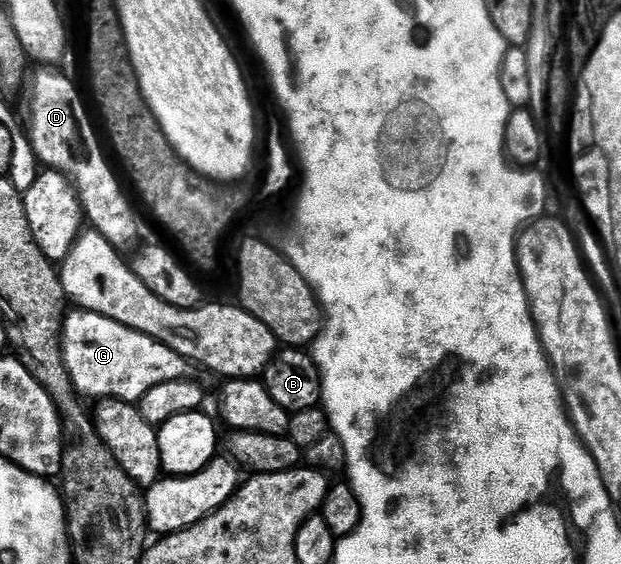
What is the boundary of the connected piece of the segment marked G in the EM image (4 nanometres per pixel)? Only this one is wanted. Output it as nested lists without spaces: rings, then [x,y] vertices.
[[[73,308],[66,313],[61,328],[61,351],[73,387],[86,399],[118,398],[120,402],[137,404],[156,385],[190,377],[191,363],[179,352],[171,352],[167,344],[159,344],[159,340],[151,340],[143,332],[135,332],[90,310]]]

